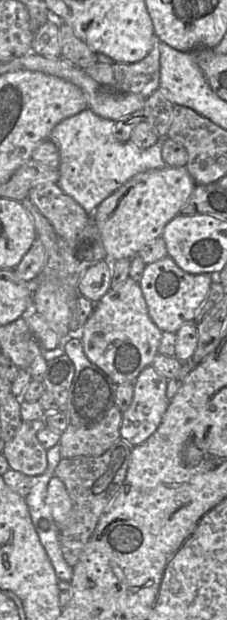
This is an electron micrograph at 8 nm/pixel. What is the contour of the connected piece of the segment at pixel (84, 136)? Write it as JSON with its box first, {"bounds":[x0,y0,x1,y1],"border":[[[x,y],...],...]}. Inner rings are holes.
{"bounds":[48,108,166,215],"border":[[[90,108],[59,122],[51,131],[48,140],[59,151],[59,179],[57,186],[72,197],[88,214],[91,215],[100,203],[123,186],[137,174],[149,169],[161,169],[166,166],[162,159],[162,140],[149,148],[139,148],[130,141],[118,142],[114,136],[115,121],[96,115]]]}

